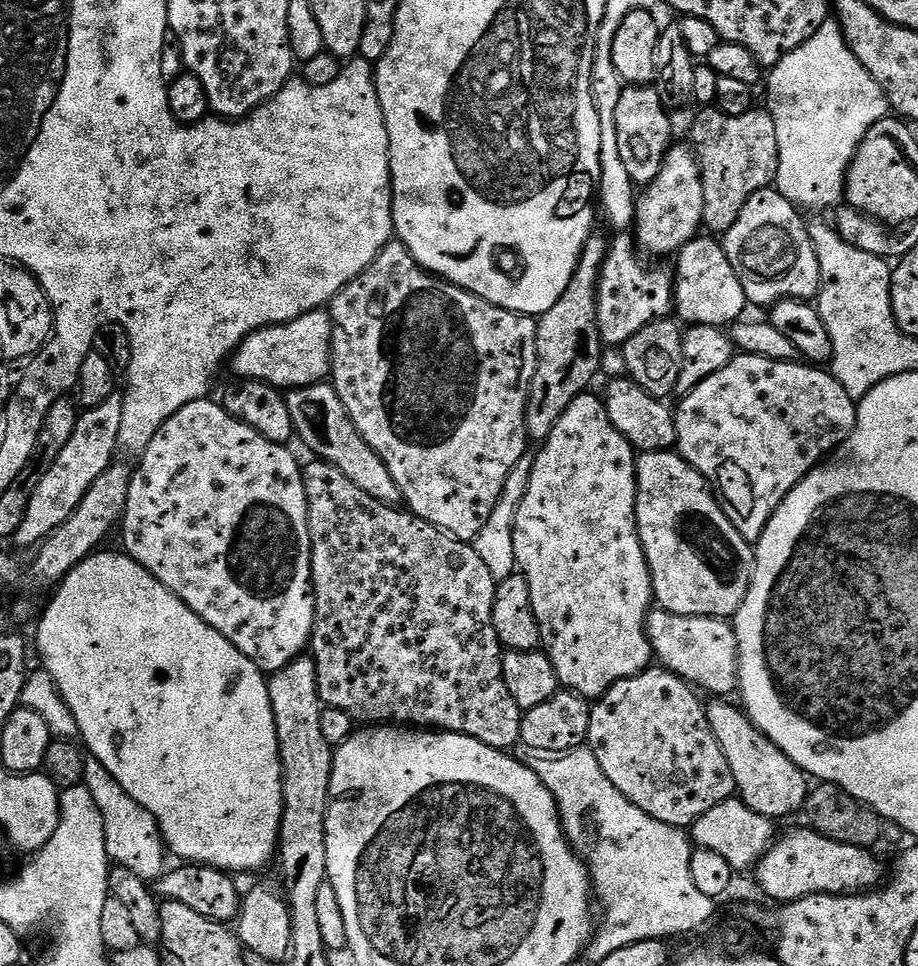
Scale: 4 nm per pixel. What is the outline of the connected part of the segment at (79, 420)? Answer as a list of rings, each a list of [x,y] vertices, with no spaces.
[[[113,394],[110,398],[106,398],[106,402],[98,402],[98,406],[85,408],[77,415],[74,434],[70,434],[70,442],[66,442],[62,454],[58,454],[58,459],[54,461],[54,466],[50,466],[50,470],[46,470],[42,482],[38,482],[38,490],[34,492],[34,498],[30,500],[30,507],[26,509],[26,518],[22,518],[22,526],[18,526],[14,537],[14,543],[18,547],[35,549],[51,532],[58,530],[58,526],[62,526],[62,522],[66,522],[66,518],[70,518],[70,514],[74,514],[74,510],[78,510],[78,506],[82,502],[82,498],[86,498],[90,486],[94,482],[98,482],[98,478],[114,463],[115,456],[112,455],[120,448],[123,431],[123,395]]]

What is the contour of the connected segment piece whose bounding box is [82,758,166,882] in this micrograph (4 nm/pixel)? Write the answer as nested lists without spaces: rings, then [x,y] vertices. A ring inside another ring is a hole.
[[[85,759],[82,787],[90,790],[90,795],[102,814],[109,861],[119,868],[130,870],[130,874],[138,874],[138,878],[149,882],[156,881],[166,870],[166,845],[154,814],[138,806],[138,802],[134,802],[134,798],[130,798],[130,794],[126,794],[126,790],[118,786],[118,778],[114,778],[114,774],[110,774],[110,770],[106,770],[106,766],[102,766],[102,762],[97,760]]]

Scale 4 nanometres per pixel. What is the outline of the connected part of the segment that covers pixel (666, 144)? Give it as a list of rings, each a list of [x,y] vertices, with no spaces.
[[[628,86],[625,87],[622,98],[618,98],[618,110],[614,110],[614,126],[618,126],[618,155],[622,157],[622,163],[637,186],[650,185],[654,182],[654,178],[658,178],[664,155],[674,143],[672,120],[668,116],[671,116],[669,109],[664,108],[655,87]]]

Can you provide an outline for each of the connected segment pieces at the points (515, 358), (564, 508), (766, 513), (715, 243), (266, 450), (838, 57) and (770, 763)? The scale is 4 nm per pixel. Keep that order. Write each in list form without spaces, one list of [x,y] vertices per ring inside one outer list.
[[[393,242],[380,251],[378,258],[370,262],[370,266],[354,282],[350,282],[332,299],[330,305],[332,318],[332,358],[330,361],[330,382],[342,398],[342,406],[350,414],[358,434],[382,458],[386,470],[390,470],[390,478],[398,482],[401,501],[417,520],[425,520],[449,532],[456,540],[475,541],[476,535],[490,522],[490,514],[494,514],[494,506],[498,506],[498,498],[502,498],[502,486],[506,486],[506,478],[510,478],[510,470],[518,466],[518,458],[522,458],[529,445],[526,430],[526,406],[530,382],[536,373],[536,320],[524,316],[521,312],[511,312],[505,308],[494,306],[480,296],[467,292],[456,284],[441,280],[439,276],[425,272],[415,258],[408,253],[403,243]]]
[[[591,391],[583,392],[570,406],[566,406],[566,414],[558,418],[558,426],[549,434],[547,440],[539,445],[540,453],[535,453],[532,461],[532,473],[526,486],[526,494],[518,506],[518,514],[514,522],[514,554],[516,567],[530,582],[530,602],[534,606],[534,618],[538,618],[540,627],[540,643],[542,651],[548,655],[554,670],[558,674],[561,685],[567,691],[583,696],[589,702],[595,702],[618,682],[631,676],[637,676],[653,663],[652,644],[648,641],[647,616],[654,608],[652,595],[652,579],[646,562],[646,554],[636,530],[636,457],[638,455],[629,442],[610,422],[610,414],[606,414],[606,406],[599,395],[592,396]]]
[[[743,354],[733,355],[732,361],[714,374],[706,378],[702,383],[691,392],[690,395],[683,397],[679,401],[680,405],[675,405],[674,415],[676,418],[676,446],[675,451],[680,453],[680,457],[694,470],[698,470],[714,489],[717,500],[720,501],[720,509],[730,518],[734,530],[742,534],[742,538],[749,542],[760,539],[762,530],[766,530],[768,519],[772,517],[773,510],[798,486],[806,474],[810,474],[816,469],[816,465],[821,463],[829,454],[836,451],[843,444],[844,439],[854,430],[856,425],[857,401],[846,394],[846,390],[835,380],[831,371],[825,370],[820,366],[813,366],[808,362],[789,362],[787,360],[771,360],[761,356],[746,356]]]
[[[698,234],[680,249],[675,260],[674,312],[685,325],[727,329],[745,315],[744,308],[749,307],[746,290],[742,290],[742,282],[738,282],[738,274],[734,274],[734,266],[730,266],[730,258],[726,258],[726,250],[719,239]]]
[[[212,398],[190,402],[165,422],[162,430],[154,434],[150,446],[146,446],[146,450],[139,457],[140,465],[138,463],[135,465],[132,474],[130,494],[126,498],[126,510],[122,521],[123,551],[138,561],[154,578],[158,578],[158,582],[162,582],[162,586],[166,586],[166,590],[174,593],[187,608],[194,610],[194,614],[198,614],[202,622],[218,630],[222,638],[226,638],[234,647],[242,650],[242,654],[246,654],[246,658],[250,658],[250,662],[257,664],[260,671],[265,674],[282,670],[290,662],[305,655],[312,639],[316,617],[316,603],[312,597],[312,547],[306,506],[306,486],[301,461],[296,461],[292,450],[291,447],[262,438],[258,430],[232,417],[223,403],[216,401],[215,404]]]
[[[829,18],[825,24],[818,26],[814,38],[802,42],[802,46],[798,46],[798,50],[786,54],[786,58],[779,60],[767,73],[766,84],[767,80],[768,104],[766,104],[766,111],[774,118],[774,130],[778,130],[778,158],[780,159],[780,165],[776,171],[775,187],[789,202],[801,210],[827,210],[826,208],[832,207],[832,209],[835,209],[845,199],[844,181],[848,178],[848,167],[852,164],[852,159],[856,157],[858,146],[866,138],[868,131],[879,120],[885,119],[889,115],[888,97],[884,95],[883,90],[878,86],[878,82],[874,82],[874,78],[870,78],[866,66],[862,66],[862,62],[858,62],[858,58],[854,58],[854,54],[844,37],[844,31],[840,29],[840,23],[834,18]]]
[[[724,698],[711,702],[713,704],[707,705],[710,730],[714,730],[714,738],[718,738],[718,746],[722,746],[726,762],[730,762],[730,774],[734,774],[739,799],[750,806],[750,810],[769,818],[799,813],[810,791],[809,777],[797,764],[790,762],[766,734],[755,728],[752,720],[735,703],[728,704],[732,702]]]

